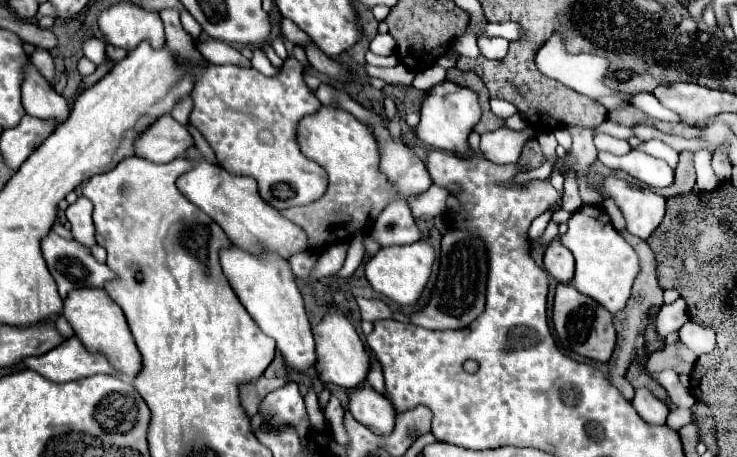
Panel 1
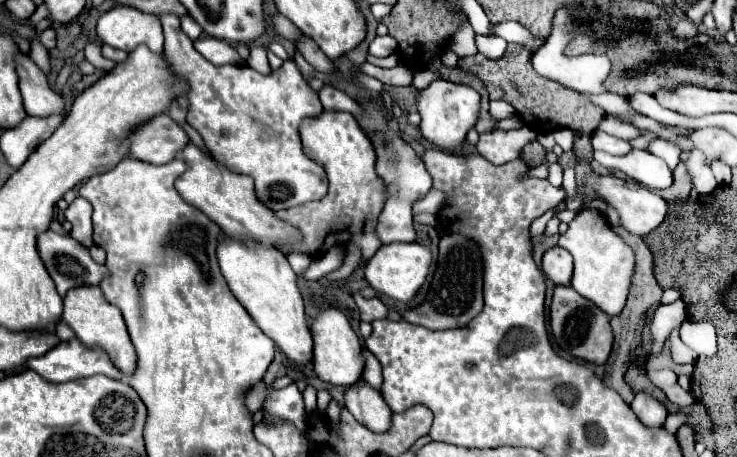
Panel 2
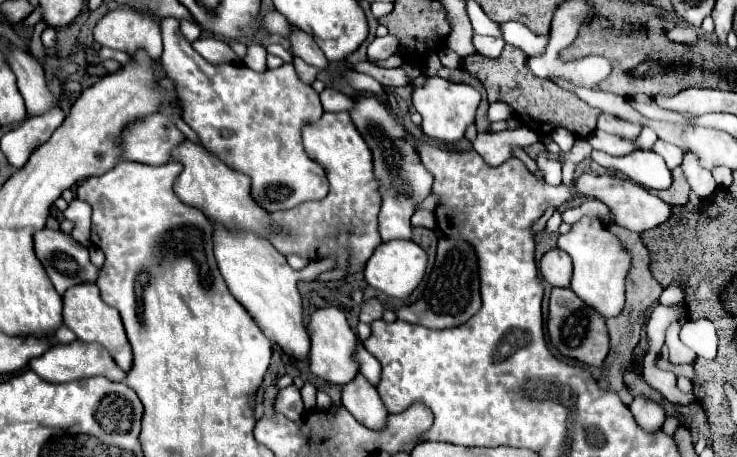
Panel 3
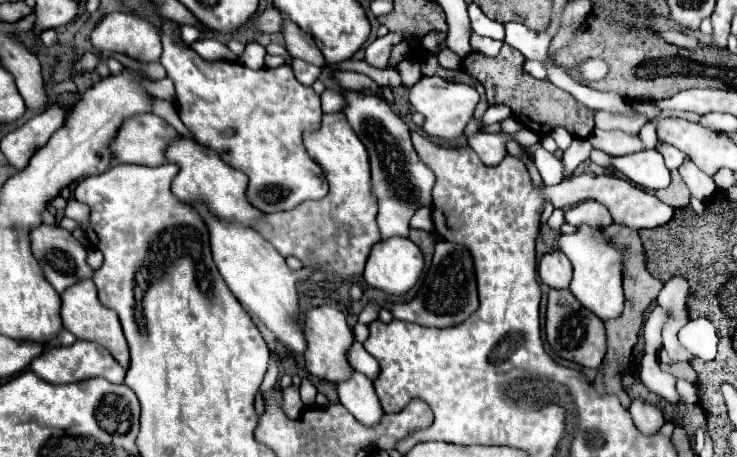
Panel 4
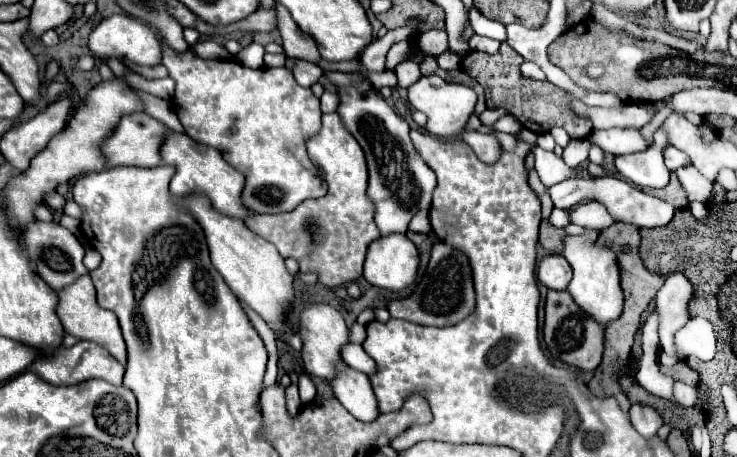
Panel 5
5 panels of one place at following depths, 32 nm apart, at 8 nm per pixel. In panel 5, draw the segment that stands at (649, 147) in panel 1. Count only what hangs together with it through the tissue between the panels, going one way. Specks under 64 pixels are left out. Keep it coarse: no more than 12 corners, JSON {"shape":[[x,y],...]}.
{"shape":[[668,146],[664,150],[670,170],[692,164],[688,154]]}

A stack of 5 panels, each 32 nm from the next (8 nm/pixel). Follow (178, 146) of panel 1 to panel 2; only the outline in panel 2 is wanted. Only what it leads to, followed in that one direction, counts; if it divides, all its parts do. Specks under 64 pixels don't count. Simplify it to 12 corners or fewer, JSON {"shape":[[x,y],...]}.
{"shape":[[168,114],[138,126],[128,156],[166,164],[190,142]]}

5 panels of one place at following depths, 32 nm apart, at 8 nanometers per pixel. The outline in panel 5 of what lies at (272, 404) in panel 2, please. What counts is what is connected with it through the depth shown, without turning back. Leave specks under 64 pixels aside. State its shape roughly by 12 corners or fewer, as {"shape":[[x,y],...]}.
{"shape":[[296,384],[286,388],[286,408],[292,416],[302,408]]}

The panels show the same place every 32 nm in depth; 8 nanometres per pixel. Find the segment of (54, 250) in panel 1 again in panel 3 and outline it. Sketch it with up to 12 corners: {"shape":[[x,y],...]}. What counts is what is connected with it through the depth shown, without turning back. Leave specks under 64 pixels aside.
{"shape":[[62,230],[34,232],[34,252],[58,294],[94,282],[88,250]]}

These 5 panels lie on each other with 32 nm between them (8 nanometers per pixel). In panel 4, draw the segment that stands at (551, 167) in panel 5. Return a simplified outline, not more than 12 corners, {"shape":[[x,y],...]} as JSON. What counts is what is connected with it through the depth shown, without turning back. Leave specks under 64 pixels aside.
{"shape":[[542,148],[534,152],[534,164],[546,186],[564,180],[564,164]]}

